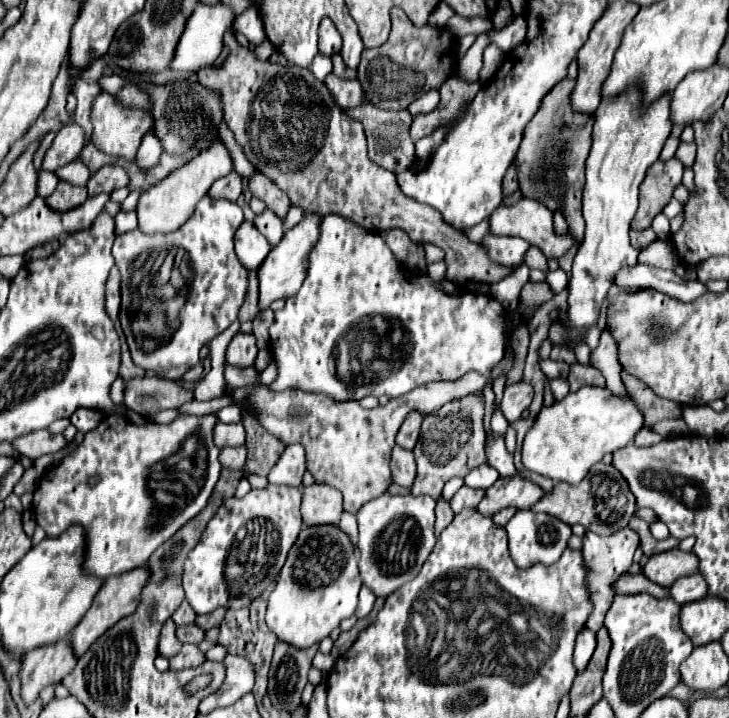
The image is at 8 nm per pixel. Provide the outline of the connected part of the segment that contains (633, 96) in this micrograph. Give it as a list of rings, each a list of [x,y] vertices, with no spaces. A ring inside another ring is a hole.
[[[627,88],[621,96],[603,98],[595,112],[593,146],[587,158],[587,182],[583,188],[585,238],[573,260],[569,282],[569,324],[567,330],[581,340],[583,326],[595,326],[599,310],[619,268],[637,264],[639,250],[629,244],[629,224],[637,212],[639,184],[647,168],[659,158],[665,140],[671,134],[671,94],[663,94],[653,104],[643,106],[643,92]]]

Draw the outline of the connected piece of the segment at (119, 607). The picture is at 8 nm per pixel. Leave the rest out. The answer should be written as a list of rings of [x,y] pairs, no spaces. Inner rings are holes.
[[[147,564],[135,568],[133,572],[125,572],[125,574],[111,576],[111,578],[105,580],[105,584],[103,584],[101,590],[97,592],[97,596],[95,596],[95,600],[93,600],[89,612],[87,612],[85,618],[77,624],[77,628],[71,632],[71,644],[73,644],[75,652],[77,652],[77,656],[85,654],[87,648],[89,648],[101,634],[105,634],[115,622],[119,622],[119,620],[123,620],[125,616],[129,616],[129,614],[135,612],[135,608],[137,608],[139,602],[141,602],[141,590],[147,586],[149,580],[151,580],[151,570],[149,570]]]

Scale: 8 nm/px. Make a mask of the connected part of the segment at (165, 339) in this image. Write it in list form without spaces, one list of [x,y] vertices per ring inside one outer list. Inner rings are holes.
[[[205,196],[191,218],[175,232],[169,234],[145,234],[139,230],[123,232],[115,238],[113,258],[115,266],[121,272],[121,310],[119,322],[127,338],[131,358],[143,370],[153,370],[163,378],[179,380],[189,368],[191,362],[199,362],[199,350],[219,336],[239,314],[241,304],[245,302],[249,286],[249,270],[237,260],[233,250],[233,236],[243,222],[243,212],[235,202],[213,200]],[[161,252],[189,252],[189,266],[193,270],[191,296],[183,304],[183,312],[177,316],[177,324],[163,324],[161,334],[157,336],[155,328],[147,324],[147,316],[139,316],[137,324],[133,318],[133,298],[145,296],[145,286],[137,286],[135,268],[145,264],[147,258]]]

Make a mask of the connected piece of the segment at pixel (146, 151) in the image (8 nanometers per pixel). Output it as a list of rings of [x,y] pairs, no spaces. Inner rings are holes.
[[[151,128],[151,130],[143,136],[143,142],[141,142],[139,150],[137,150],[137,160],[135,160],[135,162],[137,162],[137,166],[141,166],[141,168],[151,168],[151,166],[157,164],[161,152],[163,152],[161,142],[159,142],[157,136],[155,136],[155,128]]]

